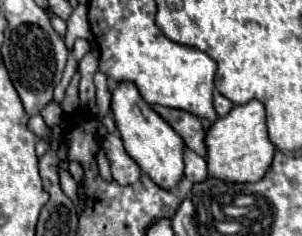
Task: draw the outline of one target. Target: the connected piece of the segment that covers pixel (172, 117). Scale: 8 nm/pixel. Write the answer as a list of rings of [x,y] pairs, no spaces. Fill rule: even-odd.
[[[154,106],[152,108],[156,114],[160,114],[180,136],[182,140],[186,142],[186,146],[190,150],[194,150],[198,156],[206,158],[206,132],[200,124],[200,120],[190,114],[190,112],[184,112],[184,110],[174,110],[174,108],[164,108],[164,106]]]

